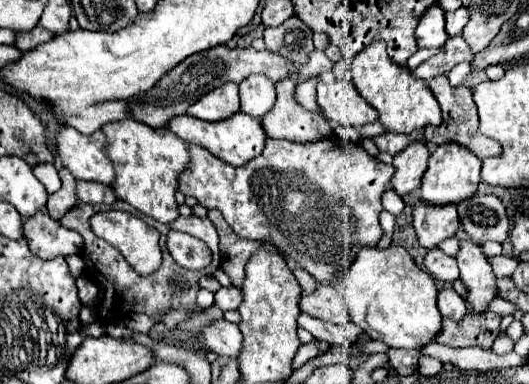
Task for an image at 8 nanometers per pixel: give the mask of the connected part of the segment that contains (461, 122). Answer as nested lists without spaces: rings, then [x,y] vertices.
[[[435,77],[429,81],[429,89],[433,91],[435,99],[441,105],[443,111],[443,123],[439,127],[431,127],[425,131],[425,139],[429,145],[443,145],[443,143],[459,143],[467,149],[471,149],[479,159],[487,159],[487,157],[499,157],[501,155],[501,147],[497,141],[485,137],[479,133],[479,117],[477,117],[477,107],[473,103],[473,95],[471,89],[459,85],[459,87],[451,87],[449,81],[445,77]]]

